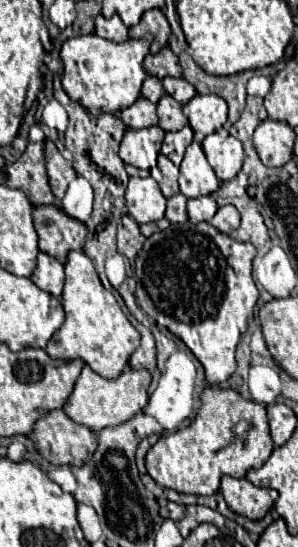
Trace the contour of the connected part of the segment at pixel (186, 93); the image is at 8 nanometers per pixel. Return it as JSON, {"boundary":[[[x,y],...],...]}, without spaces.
{"boundary":[[[164,78],[162,80],[164,88],[166,88],[166,93],[170,94],[174,100],[178,100],[180,104],[186,104],[188,100],[192,100],[196,96],[196,90],[190,82],[186,82],[184,78]]]}

